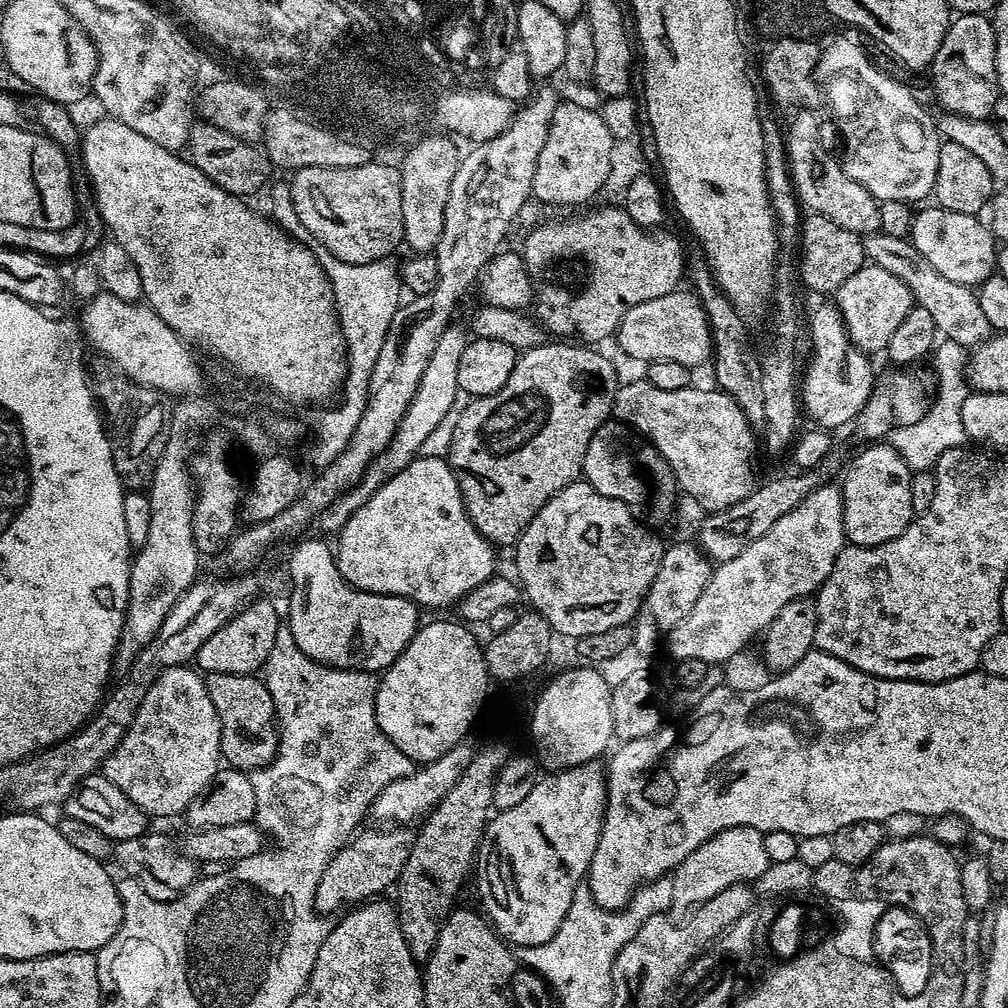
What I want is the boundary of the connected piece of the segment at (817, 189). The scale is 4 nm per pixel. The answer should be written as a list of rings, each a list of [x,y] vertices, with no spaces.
[[[800,110],[794,115],[788,128],[786,146],[797,198],[808,207],[809,213],[830,218],[830,222],[838,222],[842,230],[850,230],[861,238],[880,231],[881,201],[872,196],[866,186],[854,182],[850,174],[844,172],[843,163],[824,149],[817,115],[813,111]]]

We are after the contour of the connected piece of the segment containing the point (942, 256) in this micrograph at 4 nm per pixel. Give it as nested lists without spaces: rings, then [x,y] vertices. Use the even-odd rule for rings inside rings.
[[[931,206],[925,212],[917,211],[912,218],[910,239],[922,258],[942,278],[969,286],[985,284],[998,268],[998,241],[991,227],[980,221],[979,215],[967,216],[954,210]]]

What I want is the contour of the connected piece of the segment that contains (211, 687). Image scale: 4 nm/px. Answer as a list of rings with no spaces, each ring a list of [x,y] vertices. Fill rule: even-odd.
[[[210,672],[204,676],[204,685],[210,694],[210,702],[214,702],[214,710],[218,710],[220,723],[220,755],[223,763],[230,768],[238,768],[249,774],[258,768],[271,764],[276,756],[276,747],[280,745],[280,734],[276,727],[276,711],[270,698],[270,690],[264,685],[259,675],[243,676],[242,674],[218,674]]]

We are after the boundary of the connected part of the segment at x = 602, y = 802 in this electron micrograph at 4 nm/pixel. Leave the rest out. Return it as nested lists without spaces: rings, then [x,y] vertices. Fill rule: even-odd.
[[[591,760],[585,764],[579,764],[573,768],[562,768],[548,774],[548,777],[537,779],[534,790],[518,802],[518,806],[501,808],[489,819],[486,825],[486,831],[483,833],[478,849],[478,860],[480,864],[480,873],[477,874],[476,888],[480,892],[488,891],[488,912],[487,919],[496,930],[496,935],[509,945],[520,947],[538,946],[554,938],[558,933],[558,928],[562,926],[563,919],[566,918],[567,911],[570,910],[574,899],[574,892],[577,887],[585,883],[588,867],[592,865],[594,850],[600,841],[600,835],[604,829],[604,808],[608,805],[608,773],[605,765],[600,760]]]

